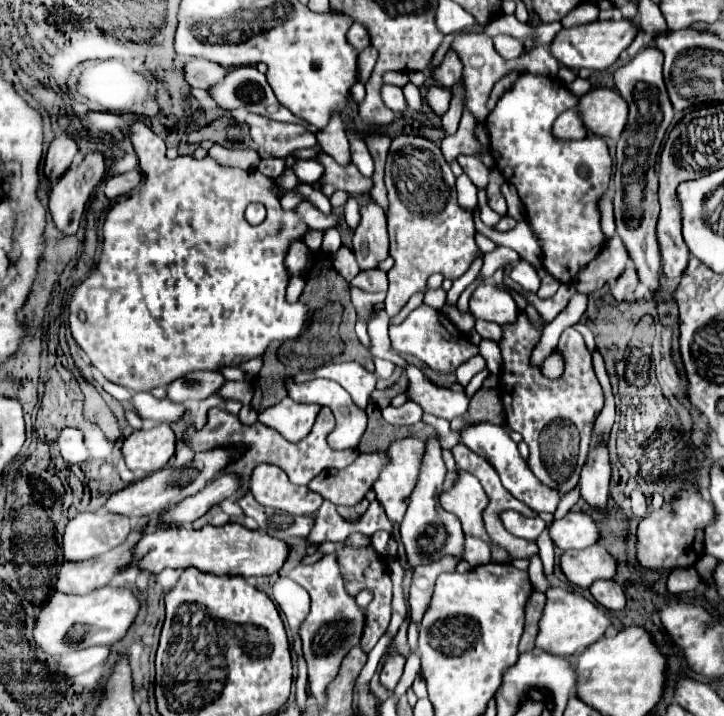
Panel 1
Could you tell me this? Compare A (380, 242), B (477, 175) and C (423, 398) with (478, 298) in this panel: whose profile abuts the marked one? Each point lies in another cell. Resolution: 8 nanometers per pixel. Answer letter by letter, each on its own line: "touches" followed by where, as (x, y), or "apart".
A: apart
B: apart
C: apart

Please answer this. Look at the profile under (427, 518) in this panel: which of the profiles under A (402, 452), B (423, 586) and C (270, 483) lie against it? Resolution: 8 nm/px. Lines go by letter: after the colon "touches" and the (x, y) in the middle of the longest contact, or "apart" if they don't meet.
A: touches (416, 483)
B: touches (437, 560)
C: apart

